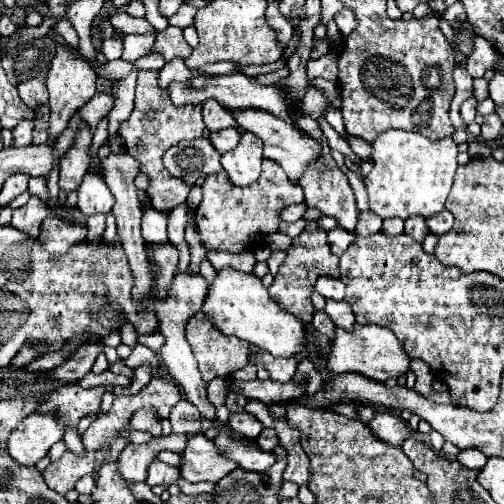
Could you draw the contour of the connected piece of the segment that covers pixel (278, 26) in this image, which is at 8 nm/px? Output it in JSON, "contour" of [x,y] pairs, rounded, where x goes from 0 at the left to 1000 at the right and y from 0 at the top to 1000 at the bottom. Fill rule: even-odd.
{"contour":[[[550,2],[534,6],[534,14],[530,14],[530,46],[538,50],[538,58],[546,58],[554,85],[558,85],[562,93],[569,93],[573,81],[577,81],[577,73],[581,73],[581,54],[577,54],[573,42],[554,26],[550,10],[554,10]]]}

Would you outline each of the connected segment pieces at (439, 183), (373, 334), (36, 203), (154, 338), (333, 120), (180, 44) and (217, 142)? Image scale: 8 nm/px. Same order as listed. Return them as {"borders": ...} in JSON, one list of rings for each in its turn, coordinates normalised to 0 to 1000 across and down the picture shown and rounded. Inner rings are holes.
{"borders":[[[[772,256],[740,280],[740,339],[724,367],[732,411],[756,435],[815,427],[851,431],[879,419],[907,335],[907,284],[899,276],[855,280],[823,260]]],[[[704,645],[700,657],[665,653],[665,669],[657,673],[657,696],[649,708],[653,740],[688,740],[704,736],[744,756],[768,756],[772,748],[792,748],[812,736],[812,708],[804,704],[788,669],[752,645]]],[[[62,391],[54,407],[26,415],[22,446],[46,462],[58,462],[58,470],[73,470],[77,450],[93,427],[97,427],[93,407],[77,391]]],[[[304,661],[304,665],[276,665],[276,681],[284,681],[288,688],[296,688],[296,692],[304,692],[308,700],[319,692],[319,685],[323,685],[323,665],[319,661]]],[[[653,208],[653,216],[649,216],[645,226],[647,240],[683,274],[687,274],[692,266],[687,260],[683,246],[679,224],[675,216],[665,214],[661,208]]],[[[331,54],[327,62],[312,65],[308,73],[308,89],[300,97],[300,105],[312,105],[327,117],[327,125],[335,125],[347,113],[375,113],[379,109],[379,93],[371,89],[371,81],[363,77],[363,58],[355,54]]],[[[442,256],[435,264],[419,264],[415,280],[423,284],[423,292],[435,304],[450,304],[450,300],[458,300],[458,296],[470,292],[470,284],[474,284],[474,260],[470,256]]]]}

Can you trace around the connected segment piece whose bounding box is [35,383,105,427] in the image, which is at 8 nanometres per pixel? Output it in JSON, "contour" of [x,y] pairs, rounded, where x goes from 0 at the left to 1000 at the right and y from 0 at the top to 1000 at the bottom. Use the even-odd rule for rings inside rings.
{"contour":[[[133,760],[109,772],[97,792],[81,796],[69,815],[109,819],[109,831],[125,847],[149,847],[161,827],[192,819],[208,768],[165,772],[157,760]]]}

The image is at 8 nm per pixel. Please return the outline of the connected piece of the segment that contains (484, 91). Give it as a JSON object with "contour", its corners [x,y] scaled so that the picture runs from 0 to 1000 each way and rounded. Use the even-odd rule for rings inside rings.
{"contour":[[[962,153],[942,157],[942,165],[938,165],[938,192],[946,200],[958,200],[958,196],[970,192],[970,169],[966,169],[966,157]]]}

